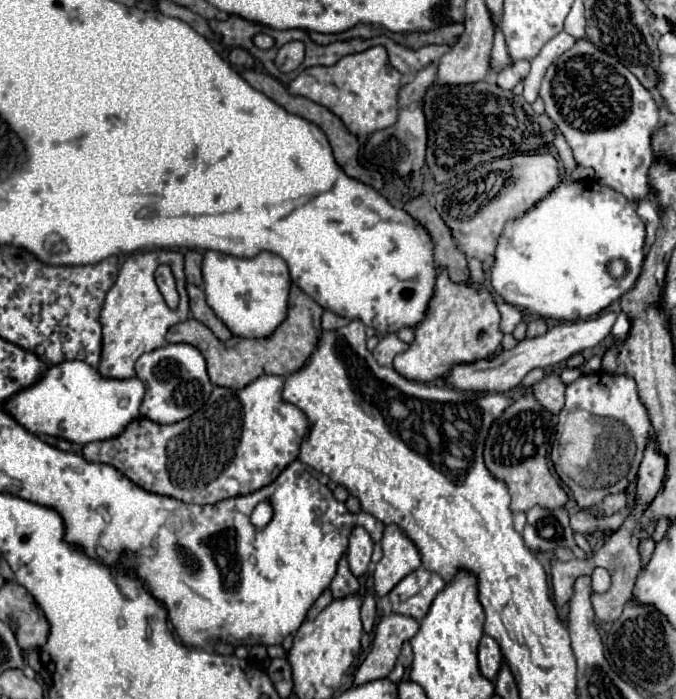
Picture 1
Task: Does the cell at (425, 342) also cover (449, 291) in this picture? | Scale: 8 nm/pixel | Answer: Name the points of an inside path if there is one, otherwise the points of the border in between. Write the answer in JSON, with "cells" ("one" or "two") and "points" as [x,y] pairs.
{"cells":"one","points":[[440,338],[442,323]]}

